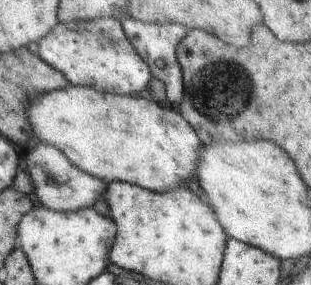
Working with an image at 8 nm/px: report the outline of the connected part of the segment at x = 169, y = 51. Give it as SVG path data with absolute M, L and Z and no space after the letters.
M131 17L121 19L121 25L123 25L132 46L149 66L152 75L164 83L167 104L176 107L184 94L182 69L177 61L176 49L179 42L187 35L189 29L181 24L165 23L165 25L161 25L161 23L137 21L136 19L131 19Z

